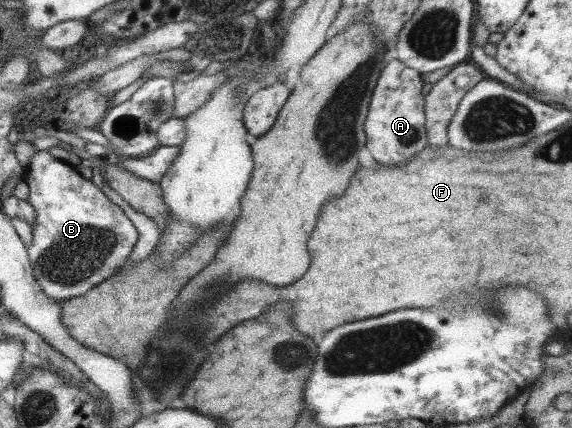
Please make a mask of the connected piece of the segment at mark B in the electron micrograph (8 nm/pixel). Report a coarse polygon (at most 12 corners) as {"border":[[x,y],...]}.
{"border":[[45,150],[23,181],[25,249],[46,296],[83,295],[128,262],[137,232]]}

